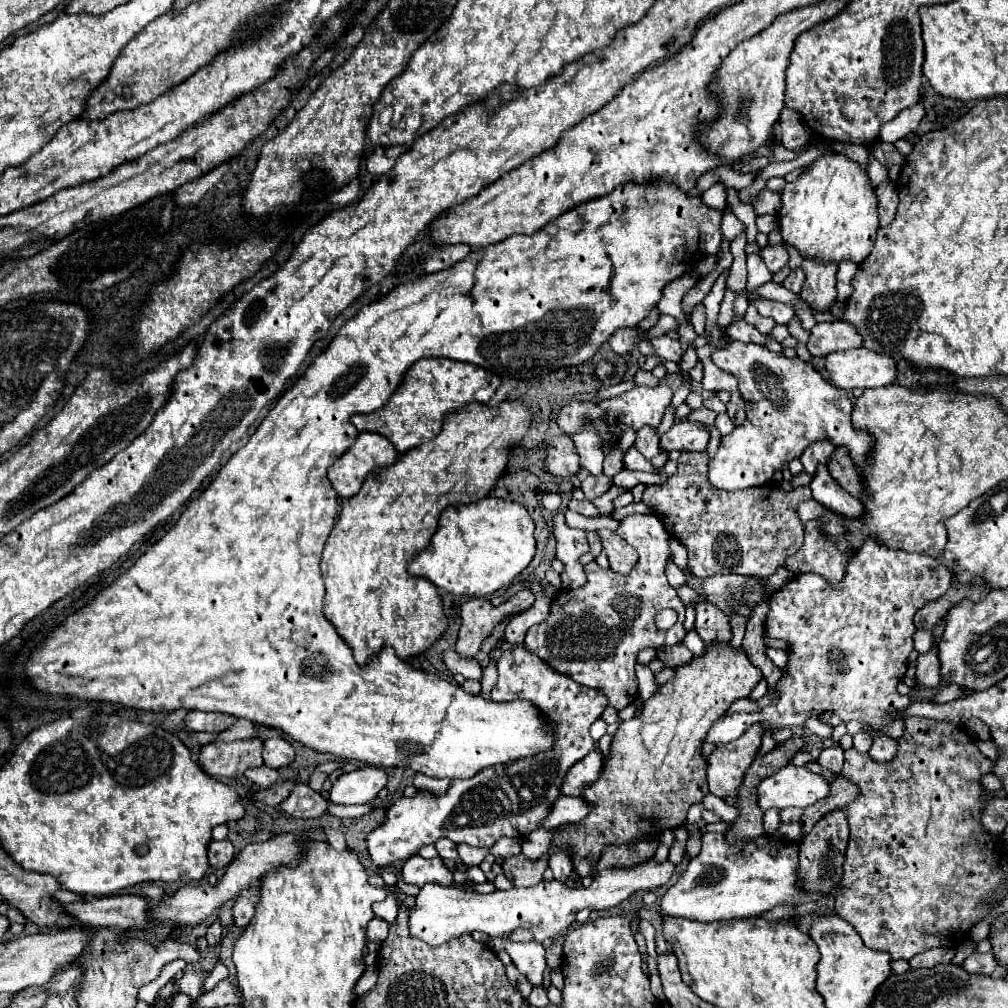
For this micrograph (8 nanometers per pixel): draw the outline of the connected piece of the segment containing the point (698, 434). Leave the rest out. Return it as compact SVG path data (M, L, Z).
M681 421L675 423L667 433L661 435L661 447L665 451L705 451L709 443L709 435L705 429L701 429L697 423Z

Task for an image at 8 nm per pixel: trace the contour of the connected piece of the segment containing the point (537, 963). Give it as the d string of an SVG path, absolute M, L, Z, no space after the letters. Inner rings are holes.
M489 937L487 945L495 951L507 951L509 957L513 959L513 963L517 965L519 973L525 975L535 987L543 987L543 971L547 967L545 961L545 949L541 943L529 941L529 943L515 943L507 937Z

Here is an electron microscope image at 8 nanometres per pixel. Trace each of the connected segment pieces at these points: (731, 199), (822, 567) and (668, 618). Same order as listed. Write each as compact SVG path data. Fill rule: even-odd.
M727 187L725 189L727 193L727 207L737 215L737 219L747 227L747 235L749 235L749 243L756 241L757 225L755 225L755 219L757 219L757 213L753 211L753 207L749 207L749 203L743 203L737 195L737 189L731 189Z
M819 521L805 523L805 543L803 547L787 559L785 567L793 573L817 573L827 579L827 583L837 583L845 575L845 563L851 555L843 555L837 547L819 531Z
M663 609L659 615L657 615L657 619L655 619L655 623L657 623L657 627L659 629L668 629L677 621L677 614L675 611L671 611L671 609Z

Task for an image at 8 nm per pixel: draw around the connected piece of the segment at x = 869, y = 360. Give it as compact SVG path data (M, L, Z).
M865 347L835 351L825 357L825 373L829 381L843 391L883 387L895 379L895 361L885 355L875 355Z

